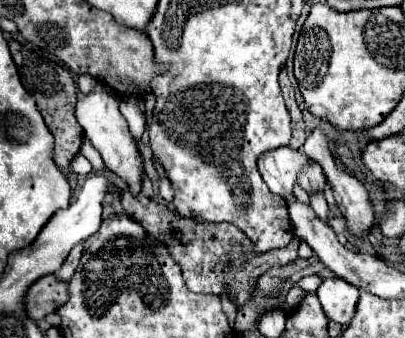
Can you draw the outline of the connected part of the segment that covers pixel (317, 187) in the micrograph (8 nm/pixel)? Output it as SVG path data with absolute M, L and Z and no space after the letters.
M311 160L303 168L303 174L299 174L299 184L307 192L323 192L323 188L325 188L325 176L323 176L321 166L315 160Z

